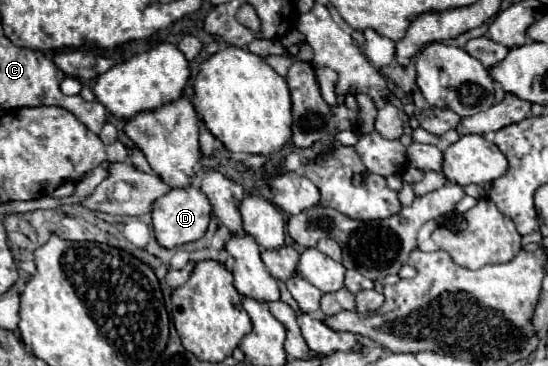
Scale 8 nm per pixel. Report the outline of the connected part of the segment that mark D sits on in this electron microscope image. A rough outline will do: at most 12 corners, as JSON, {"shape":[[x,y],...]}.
{"shape":[[197,186],[171,190],[153,204],[163,248],[199,240],[211,204]]}

